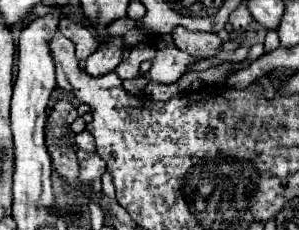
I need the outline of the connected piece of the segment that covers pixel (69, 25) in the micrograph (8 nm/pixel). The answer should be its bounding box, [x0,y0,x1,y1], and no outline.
[59,16,99,60]

